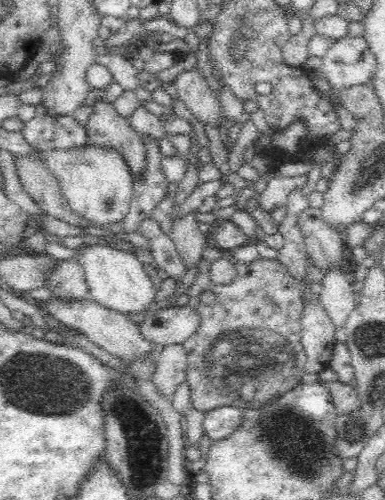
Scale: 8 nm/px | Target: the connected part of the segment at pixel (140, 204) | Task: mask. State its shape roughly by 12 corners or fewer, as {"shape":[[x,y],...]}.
{"shape":[[145,138],[147,176],[133,186],[121,236],[135,234],[167,196],[157,140]]}

